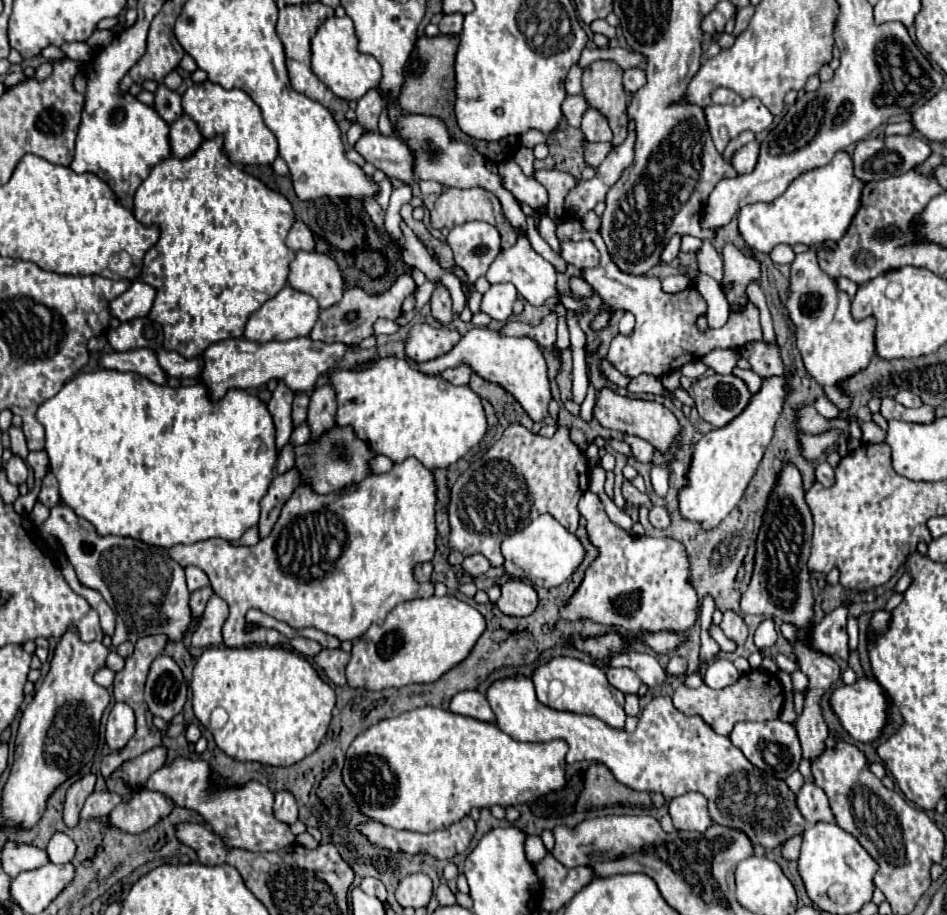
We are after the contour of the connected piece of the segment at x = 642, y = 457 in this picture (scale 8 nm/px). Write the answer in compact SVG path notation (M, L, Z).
M626 435L624 439L626 439L626 443L630 445L632 455L634 455L636 461L640 461L640 463L652 463L654 447L652 447L648 441L642 441L642 439L638 439L638 437L630 437L630 435Z

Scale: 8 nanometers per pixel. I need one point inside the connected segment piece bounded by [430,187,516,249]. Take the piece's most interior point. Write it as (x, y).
(455, 206)

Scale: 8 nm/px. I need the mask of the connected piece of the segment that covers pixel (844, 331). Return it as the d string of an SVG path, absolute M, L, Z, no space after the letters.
M814 249L796 255L794 263L790 265L790 287L784 307L792 325L796 327L796 347L802 355L806 371L816 379L826 397L840 411L848 411L852 401L834 397L840 395L842 383L854 373L866 369L866 365L874 357L874 317L866 317L862 321L852 319L848 295L838 289L836 279L832 279L818 267L818 257Z

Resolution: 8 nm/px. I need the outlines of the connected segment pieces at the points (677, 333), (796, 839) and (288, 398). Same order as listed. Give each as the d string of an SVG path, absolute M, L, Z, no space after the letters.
M566 219L558 227L558 239L562 239L562 241L566 241L566 239L574 239L574 241L592 239L602 255L602 261L596 269L584 269L586 283L590 283L602 299L602 307L600 307L598 315L594 315L594 319L590 321L590 329L594 329L594 331L606 329L616 311L630 311L636 317L634 333L630 337L614 339L610 345L610 353L608 353L608 361L622 375L638 377L642 373L648 373L654 377L662 377L670 369L680 369L682 365L686 365L690 361L702 359L712 349L742 349L744 345L762 339L758 307L754 303L750 303L750 299L746 295L748 283L760 281L760 263L754 257L744 255L738 247L734 247L730 243L726 243L722 247L724 277L722 277L720 287L722 289L728 287L726 299L734 311L730 311L730 317L728 317L724 327L720 327L720 329L708 327L706 331L700 331L696 321L698 321L698 317L706 315L706 301L694 287L688 287L680 293L664 293L662 281L658 277L622 273L618 269L618 265L614 265L606 245L604 245L602 235L586 231L580 223L576 223L572 219Z
M794 835L792 839L788 839L782 847L782 857L788 861L796 861L800 855L800 841L802 841L800 835Z
M278 383L278 387L272 393L272 399L268 401L268 411L272 413L274 425L276 425L276 445L278 445L278 449L282 449L290 441L290 435L294 431L292 417L290 417L292 399L294 399L294 393L284 383Z

